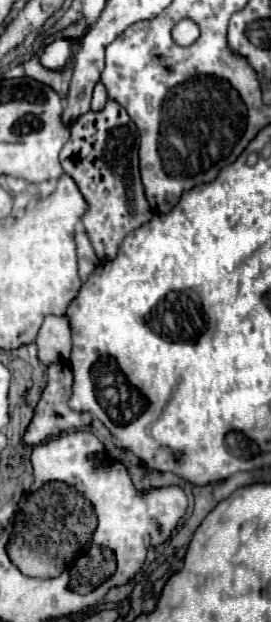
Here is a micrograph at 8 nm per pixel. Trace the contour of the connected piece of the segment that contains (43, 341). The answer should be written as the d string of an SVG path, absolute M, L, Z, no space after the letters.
M64 315L58 319L48 319L36 337L36 347L38 347L38 359L44 365L52 363L52 359L60 359L60 355L68 359L72 347L68 317Z

